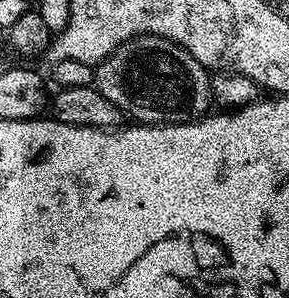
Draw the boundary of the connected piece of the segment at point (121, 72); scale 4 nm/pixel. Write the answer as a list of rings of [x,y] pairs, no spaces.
[[[138,36],[113,50],[100,64],[94,65],[95,82],[94,87],[113,106],[117,106],[132,121],[144,124],[188,124],[191,120],[208,115],[212,107],[211,99],[211,76],[208,69],[193,58],[181,46],[177,46],[171,40],[160,36]]]

